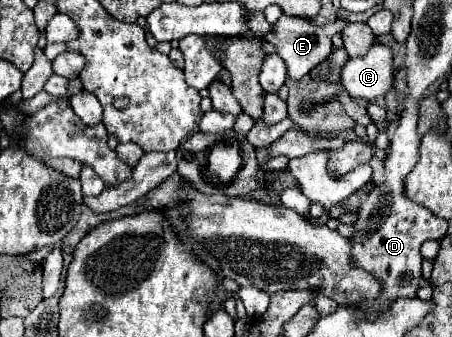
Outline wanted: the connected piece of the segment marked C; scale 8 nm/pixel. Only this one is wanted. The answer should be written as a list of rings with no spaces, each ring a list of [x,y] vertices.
[[[374,44],[366,56],[350,58],[342,68],[342,88],[364,100],[384,96],[392,88],[392,50],[384,44]]]

